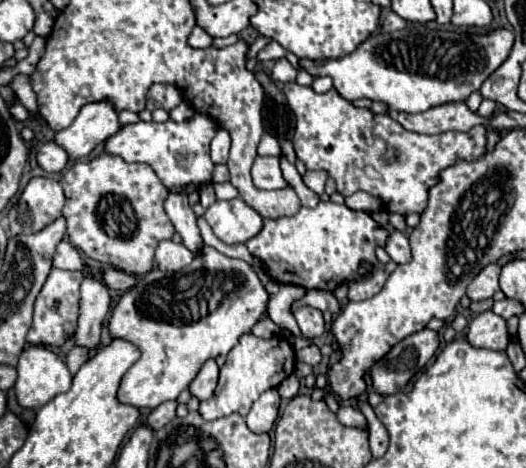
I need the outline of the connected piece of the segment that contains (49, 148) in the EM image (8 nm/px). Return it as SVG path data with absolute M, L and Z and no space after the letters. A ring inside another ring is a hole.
M47 141L37 155L37 163L45 171L63 171L67 167L67 161L69 161L67 151L63 151L63 147L59 147L55 141Z

